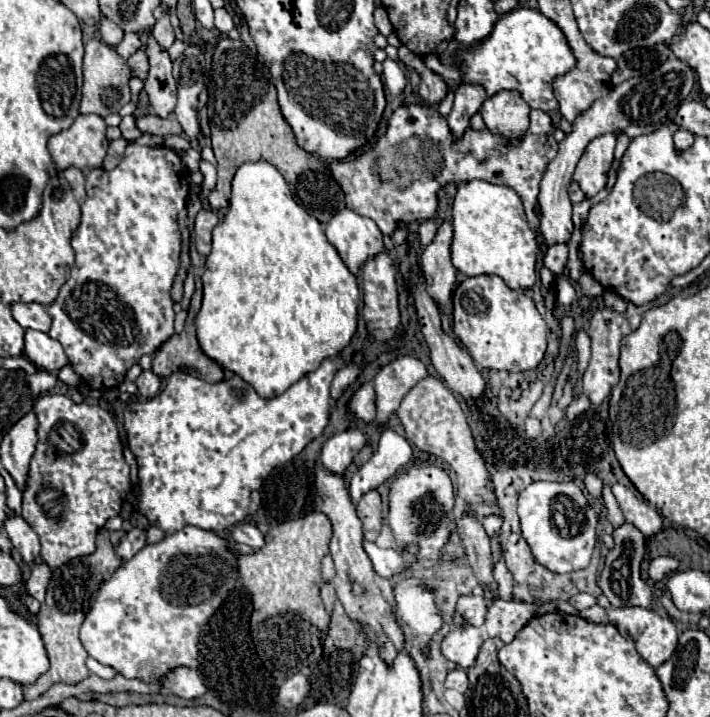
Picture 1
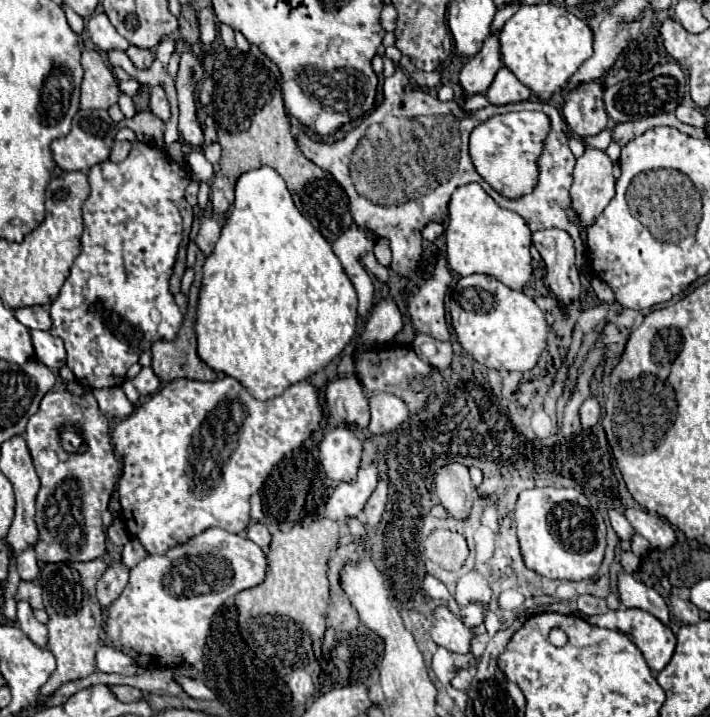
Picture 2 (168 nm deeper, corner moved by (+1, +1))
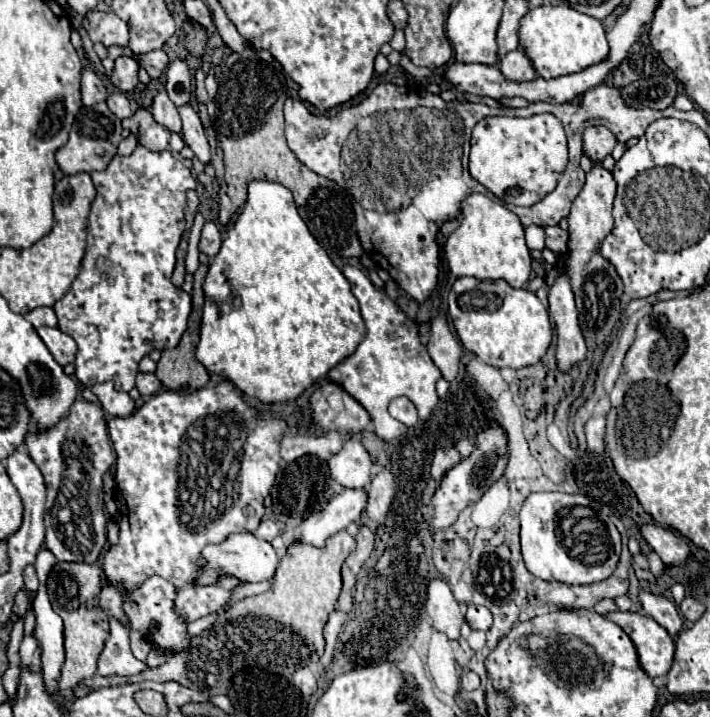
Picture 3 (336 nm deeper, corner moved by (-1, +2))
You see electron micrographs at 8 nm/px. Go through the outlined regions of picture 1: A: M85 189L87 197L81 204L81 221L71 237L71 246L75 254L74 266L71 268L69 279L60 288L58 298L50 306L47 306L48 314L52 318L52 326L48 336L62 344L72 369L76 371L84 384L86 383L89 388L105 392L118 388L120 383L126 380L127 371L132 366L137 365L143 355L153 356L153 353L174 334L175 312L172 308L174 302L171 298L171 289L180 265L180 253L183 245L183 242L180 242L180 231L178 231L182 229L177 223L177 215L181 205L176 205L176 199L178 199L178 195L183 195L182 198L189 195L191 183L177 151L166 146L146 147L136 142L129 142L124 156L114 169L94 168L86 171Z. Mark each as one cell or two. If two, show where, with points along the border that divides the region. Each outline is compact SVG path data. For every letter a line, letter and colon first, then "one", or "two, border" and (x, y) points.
A: one

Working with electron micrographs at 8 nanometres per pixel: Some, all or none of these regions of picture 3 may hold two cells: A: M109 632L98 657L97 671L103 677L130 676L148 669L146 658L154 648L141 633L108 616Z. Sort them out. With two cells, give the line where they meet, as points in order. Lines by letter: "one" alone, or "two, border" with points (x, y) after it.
A: two, border (129, 628), (130, 651), (136, 658), (145, 661)

